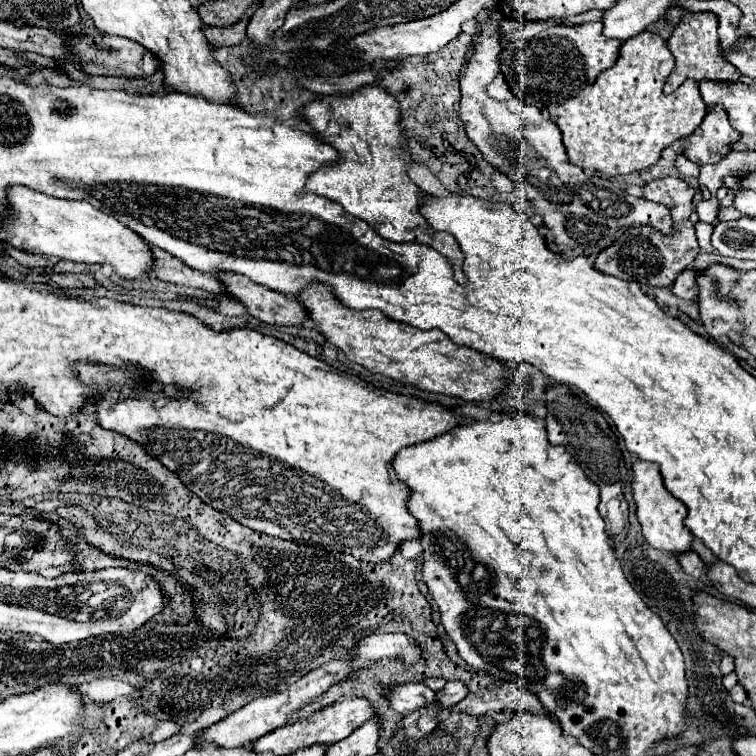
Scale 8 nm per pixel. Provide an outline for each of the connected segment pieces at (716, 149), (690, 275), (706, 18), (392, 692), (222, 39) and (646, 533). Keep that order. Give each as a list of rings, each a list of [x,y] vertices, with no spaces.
[[[718,104],[708,108],[702,124],[686,138],[682,156],[696,162],[698,166],[718,164],[726,154],[730,154],[732,144],[738,140],[740,134],[730,126],[728,114]]]
[[[686,268],[684,272],[680,272],[680,276],[674,280],[672,284],[672,292],[674,296],[682,300],[690,300],[690,302],[698,302],[698,284],[696,284],[696,276],[698,272],[694,268]]]
[[[698,12],[698,14],[682,16],[666,44],[676,58],[674,74],[668,76],[668,86],[664,86],[666,94],[672,94],[688,78],[698,80],[698,82],[700,80],[728,82],[736,74],[736,68],[718,54],[718,20],[712,12]]]
[[[404,682],[398,686],[392,686],[386,690],[386,700],[392,706],[392,710],[400,714],[410,714],[422,706],[430,706],[434,702],[436,692],[430,690],[426,684],[418,682]]]
[[[256,4],[250,12],[246,12],[246,16],[242,16],[242,20],[238,20],[236,24],[228,26],[228,28],[212,28],[212,26],[204,26],[202,32],[206,36],[206,40],[214,46],[214,48],[222,48],[222,46],[234,46],[234,44],[240,44],[246,36],[246,26],[250,22],[250,16],[254,14],[254,10],[258,8],[260,4]]]
[[[636,460],[632,464],[632,496],[636,500],[636,518],[642,526],[642,536],[646,538],[646,542],[654,548],[658,548],[660,552],[668,552],[668,554],[682,554],[690,550],[690,542],[692,536],[688,532],[688,528],[682,524],[682,520],[686,518],[686,506],[676,500],[662,484],[662,476],[658,470],[658,464],[654,462],[644,462],[644,460]]]

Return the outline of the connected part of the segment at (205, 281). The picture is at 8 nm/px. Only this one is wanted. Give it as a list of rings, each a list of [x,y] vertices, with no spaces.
[[[152,248],[152,274],[158,276],[164,282],[172,284],[182,284],[182,286],[192,286],[192,288],[204,288],[208,292],[220,294],[220,282],[212,274],[196,272],[194,268],[188,268],[182,260],[170,258],[164,250]]]

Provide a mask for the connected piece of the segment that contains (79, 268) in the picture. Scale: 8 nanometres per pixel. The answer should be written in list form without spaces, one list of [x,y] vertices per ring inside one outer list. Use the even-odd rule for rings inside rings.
[[[60,260],[56,266],[54,266],[54,272],[60,274],[60,272],[92,272],[92,266],[90,264],[76,264],[76,262],[68,262],[68,260]]]

